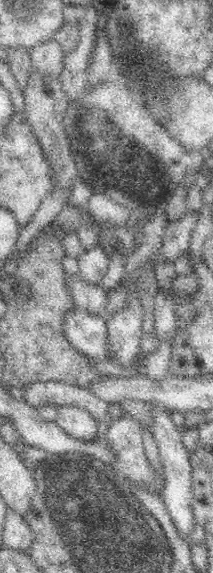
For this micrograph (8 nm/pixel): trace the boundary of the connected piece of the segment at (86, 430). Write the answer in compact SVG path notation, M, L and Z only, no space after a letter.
M58 407L55 424L68 436L78 441L93 441L98 433L98 423L82 408Z

